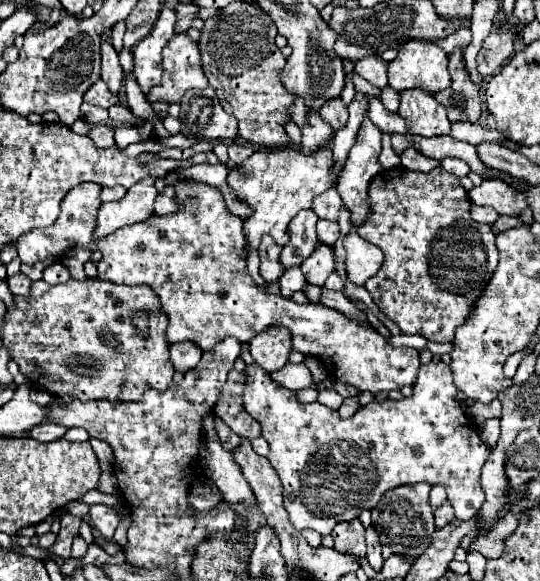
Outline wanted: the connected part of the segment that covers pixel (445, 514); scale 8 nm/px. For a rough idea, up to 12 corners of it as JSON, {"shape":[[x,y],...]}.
{"shape":[[444,504],[434,512],[436,528],[444,528],[454,520],[454,510]]}

